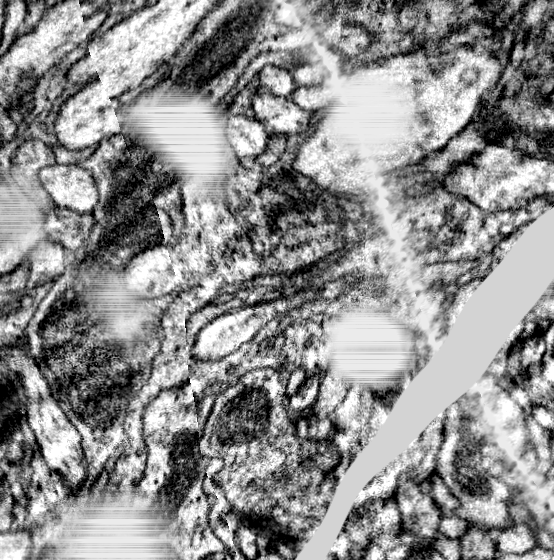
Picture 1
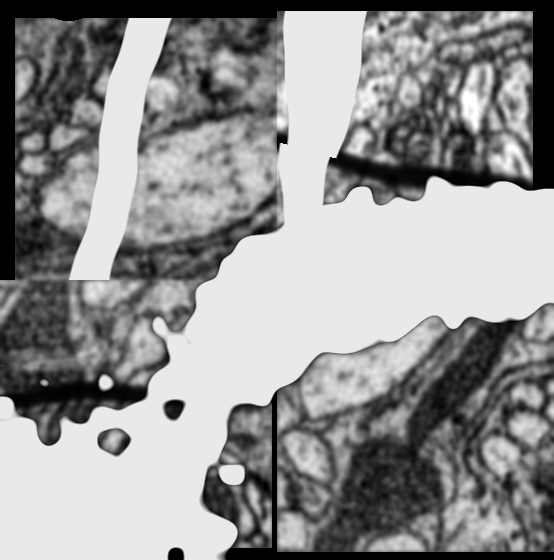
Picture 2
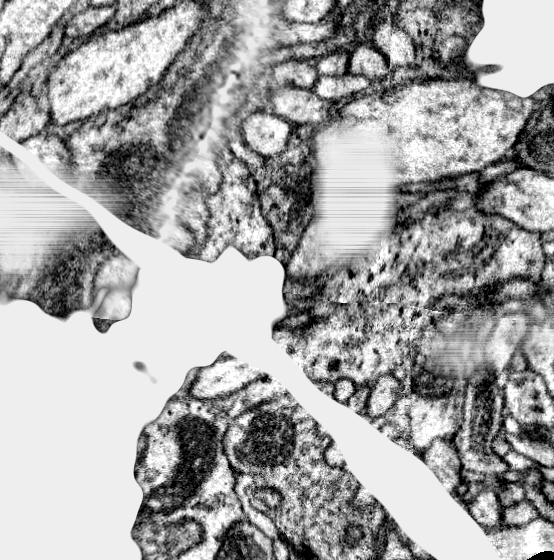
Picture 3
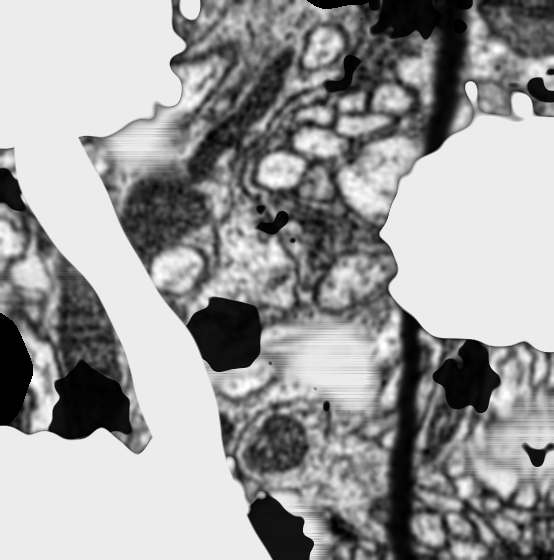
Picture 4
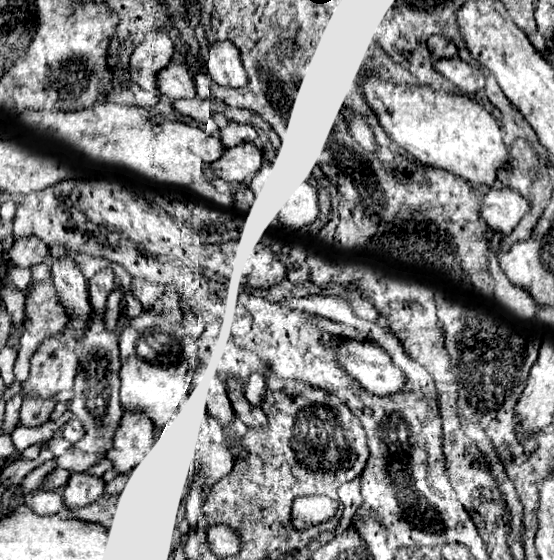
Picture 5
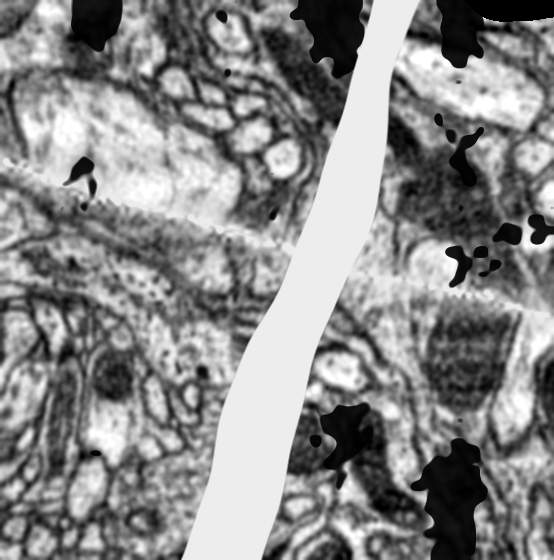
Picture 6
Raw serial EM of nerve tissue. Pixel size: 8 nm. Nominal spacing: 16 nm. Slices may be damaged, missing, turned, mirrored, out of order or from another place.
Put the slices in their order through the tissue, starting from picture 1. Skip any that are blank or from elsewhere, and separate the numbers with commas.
1, 2, 3, 6, 4, 5

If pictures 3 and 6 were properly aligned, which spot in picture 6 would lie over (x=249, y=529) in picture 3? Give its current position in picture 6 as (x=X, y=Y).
(x=319, y=541)

